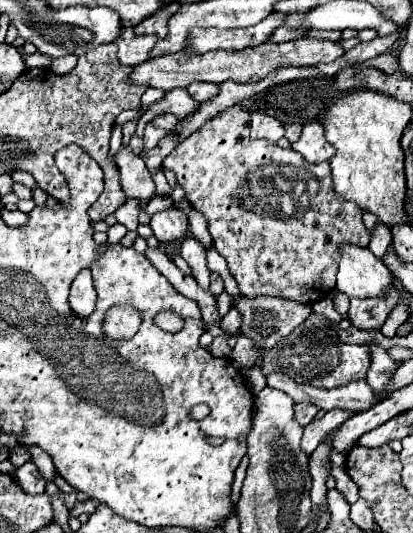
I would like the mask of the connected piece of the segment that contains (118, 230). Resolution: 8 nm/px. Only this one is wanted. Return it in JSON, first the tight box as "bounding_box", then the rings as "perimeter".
{"bounding_box":[99,222,125,253],"perimeter":[[[117,222],[117,224],[113,224],[113,226],[109,228],[109,232],[107,232],[107,234],[108,234],[107,242],[102,244],[102,250],[99,251],[99,253],[105,251],[105,248],[107,248],[107,244],[109,244],[109,242],[119,242],[119,240],[121,240],[121,238],[125,236],[125,226]]]}

